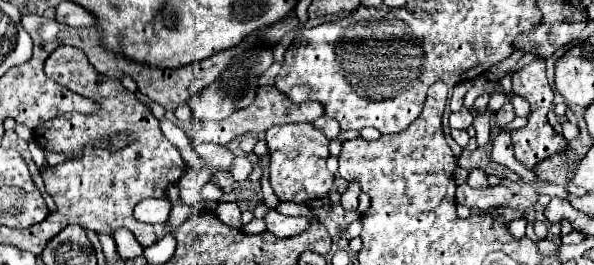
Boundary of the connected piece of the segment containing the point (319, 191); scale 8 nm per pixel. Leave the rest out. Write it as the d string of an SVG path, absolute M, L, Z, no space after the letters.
M281 124L266 131L265 140L269 146L269 182L281 202L305 202L313 198L325 198L333 188L333 174L325 162L329 156L329 140L321 130L309 124Z

